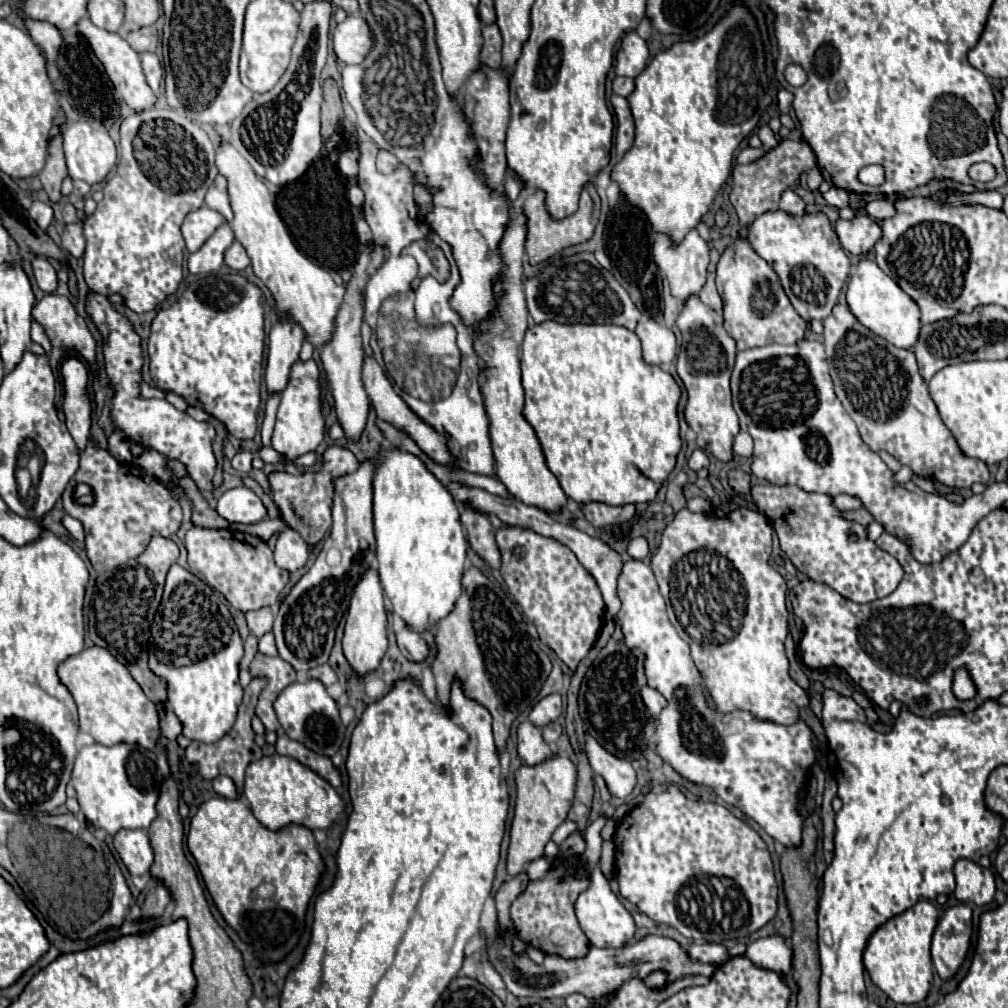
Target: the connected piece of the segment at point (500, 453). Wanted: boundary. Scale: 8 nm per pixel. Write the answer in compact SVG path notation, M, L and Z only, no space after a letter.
M519 214L515 222L509 224L503 240L501 240L501 256L503 256L503 284L495 286L495 294L499 296L499 304L495 314L481 322L481 332L475 340L475 352L481 356L485 368L485 408L491 422L491 442L493 442L493 456L495 456L495 474L505 484L505 488L521 502L537 506L547 512L557 512L567 496L561 490L557 478L549 472L537 434L533 426L523 416L523 386L521 386L521 368L519 368L519 344L527 330L527 306L523 294L523 242L525 242L525 216Z

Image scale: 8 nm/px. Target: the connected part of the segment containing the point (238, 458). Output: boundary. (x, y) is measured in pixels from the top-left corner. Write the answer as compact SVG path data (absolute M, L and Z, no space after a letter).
M237 452L235 458L231 460L231 466L243 474L247 474L253 466L251 466L251 460L253 460L253 452Z

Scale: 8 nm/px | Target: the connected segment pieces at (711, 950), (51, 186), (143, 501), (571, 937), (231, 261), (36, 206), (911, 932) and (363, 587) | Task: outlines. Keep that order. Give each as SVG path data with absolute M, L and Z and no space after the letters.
M691 944L687 952L693 960L709 962L715 966L721 966L729 958L729 950L723 944Z
M63 124L61 132L49 138L49 146L47 146L47 164L45 168L39 172L39 180L45 188L45 192L49 194L51 202L59 202L61 200L61 182L63 178L67 178L67 168L65 168L65 158L61 152L61 140L63 140L63 130L67 128L67 124Z
M93 444L81 454L81 466L63 492L63 508L83 524L87 558L97 572L137 558L153 536L175 534L183 518L177 498L157 478L133 464L119 464L105 448Z
M577 864L573 866L571 870L557 870L553 868L547 878L543 880L535 880L535 882L529 882L527 890L511 904L511 920L515 924L515 930L517 930L517 936L525 942L525 944L531 944L535 948L539 948L541 952L545 954L559 954L563 958L579 958L579 956L585 956L587 954L587 948L589 948L589 940L587 936L581 932L579 928L579 922L575 920L575 912L573 912L573 904L577 900L577 896L589 886L589 878L587 878L587 872Z
M235 240L235 242L229 246L229 250L225 252L225 264L227 264L229 268L233 268L233 270L245 270L245 268L251 264L245 248L243 248L241 244L237 244L237 240Z
M33 200L31 208L29 208L29 216L37 222L39 228L47 230L47 226L53 222L53 208L51 208L51 204L45 204L41 200Z
M919 900L913 908L905 910L903 914L891 918L887 924L883 924L879 930L875 930L875 934L869 938L865 954L863 954L863 962L865 968L873 980L875 986L879 986L893 1002L899 1004L917 1004L923 1002L929 996L929 990L933 986L933 962L931 962L931 936L933 936L933 918L935 924L939 920L939 908L933 906L927 900Z
M369 570L355 586L355 594L351 598L345 636L343 636L343 654L351 664L355 676L363 678L381 664L385 652L387 652L387 610L383 600L383 588L379 584L377 572Z

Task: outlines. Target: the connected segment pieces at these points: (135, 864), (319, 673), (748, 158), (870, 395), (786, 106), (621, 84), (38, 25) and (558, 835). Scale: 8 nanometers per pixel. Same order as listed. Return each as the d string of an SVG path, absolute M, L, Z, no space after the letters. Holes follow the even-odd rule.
M119 830L113 836L113 846L131 876L145 876L153 864L153 850L145 830Z
M323 664L323 666L317 666L317 668L311 668L309 670L309 678L315 678L315 680L321 680L325 686L331 686L337 682L337 674L333 672L333 668L329 664Z
M747 146L745 150L741 150L741 152L739 152L739 156L737 156L737 162L739 162L739 164L749 164L749 162L755 162L755 160L759 160L763 154L765 154L765 150Z
M835 304L831 316L823 320L823 328L835 392L873 452L885 450L915 474L933 478L949 488L971 488L975 482L989 482L987 466L981 460L963 456L953 434L941 422L937 406L927 392L927 382L917 370L913 350L901 350L875 336L853 316L847 304ZM849 332L859 336L847 336Z
M781 88L778 91L777 107L781 113L785 113L785 114L789 113L789 110L792 105L792 101L793 101L793 95L789 91L783 88Z
M617 76L613 80L613 92L619 94L619 96L629 96L633 92L635 84L633 84L633 78L625 78L625 76Z
M25 18L25 24L29 28L29 34L31 34L33 42L41 48L43 56L47 58L49 78L55 80L59 76L57 66L55 66L55 58L59 54L59 46L61 46L61 40L63 40L61 32L47 22L37 22L37 20L29 20L29 18Z
M565 820L565 822L555 830L555 834L553 834L553 842L555 842L555 844L561 844L573 830L575 830L575 824L573 824L571 820Z

